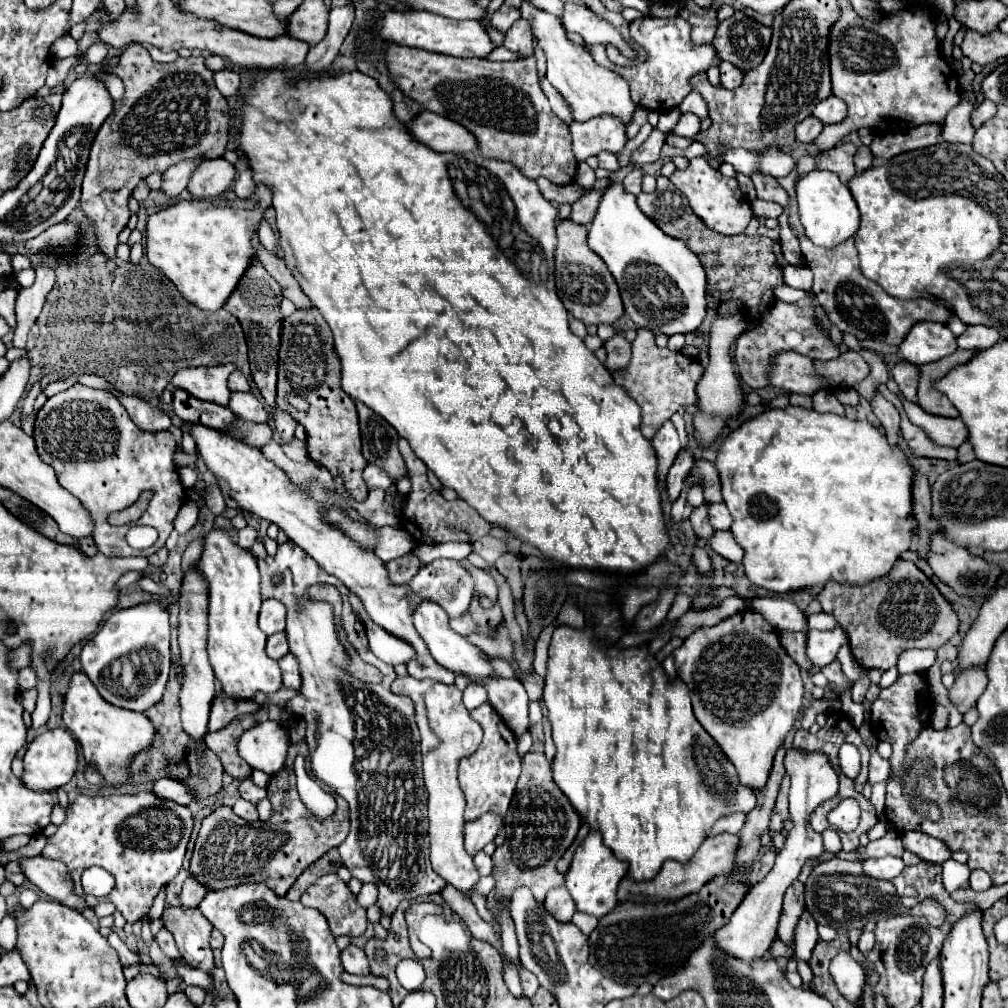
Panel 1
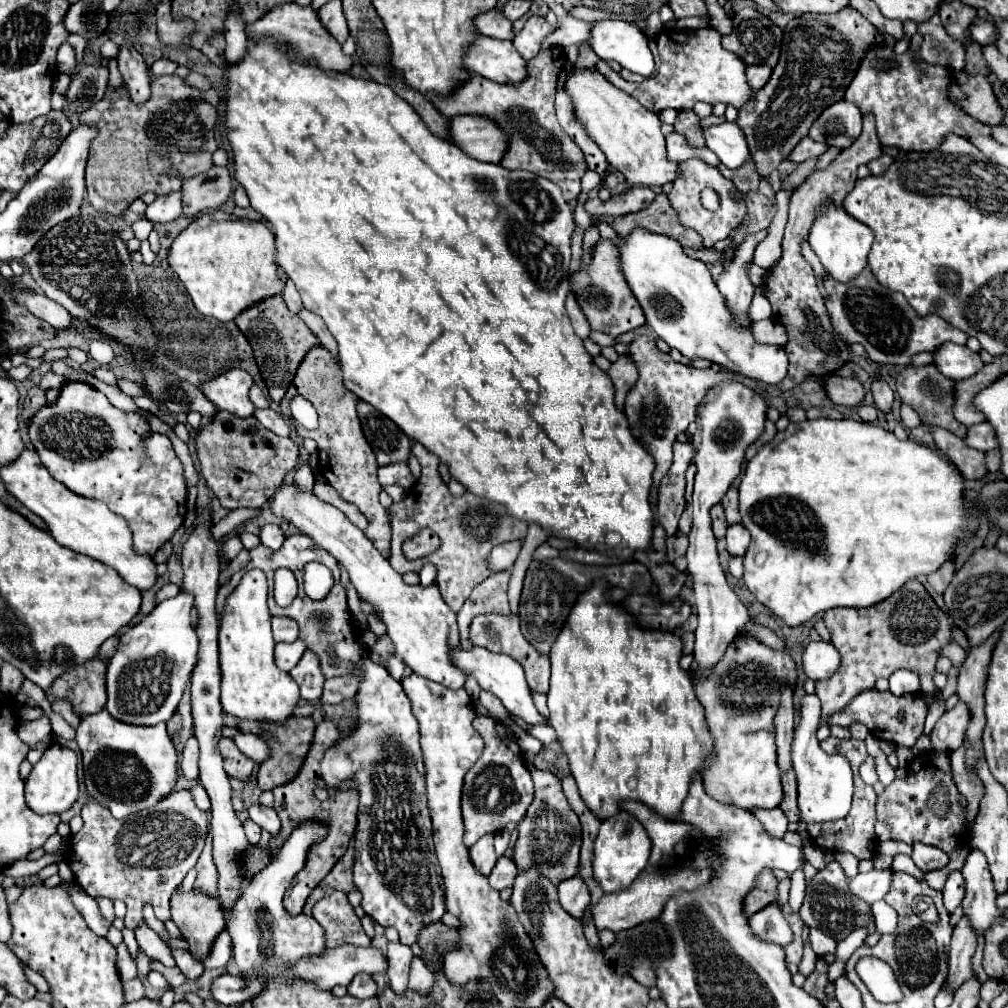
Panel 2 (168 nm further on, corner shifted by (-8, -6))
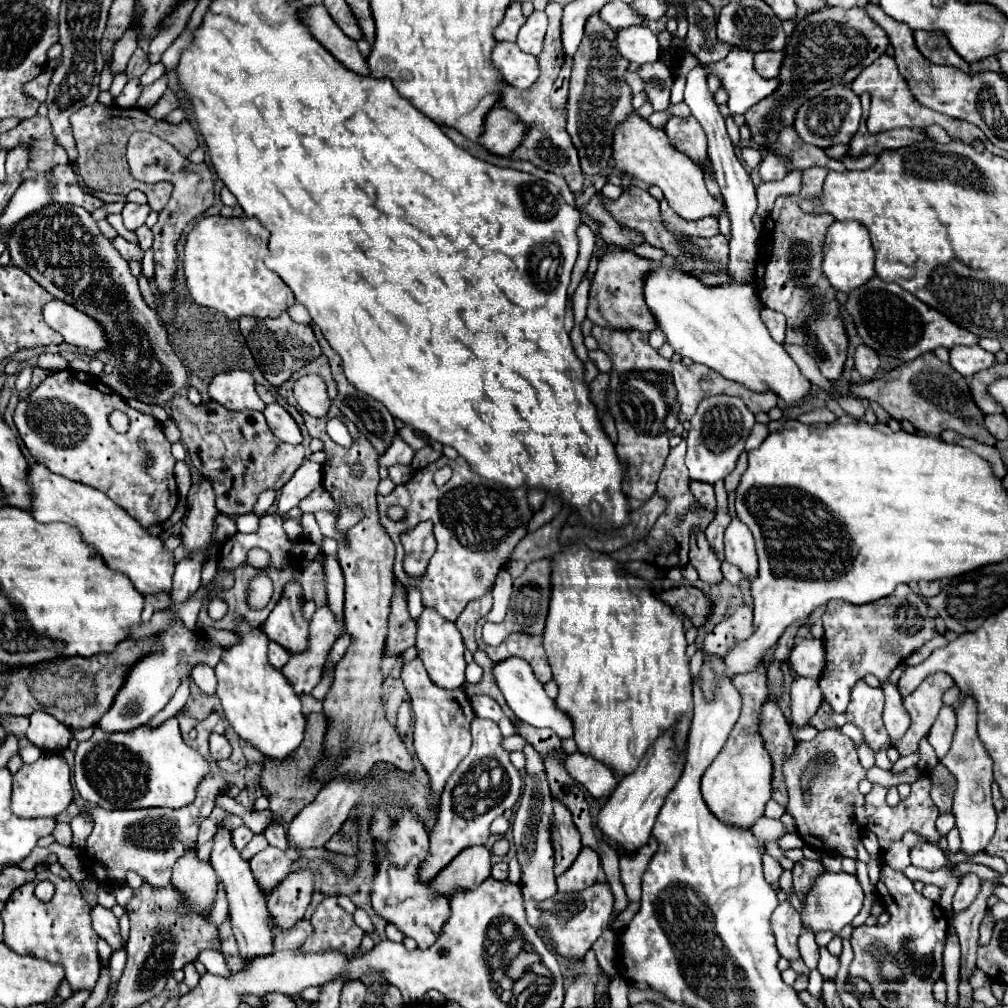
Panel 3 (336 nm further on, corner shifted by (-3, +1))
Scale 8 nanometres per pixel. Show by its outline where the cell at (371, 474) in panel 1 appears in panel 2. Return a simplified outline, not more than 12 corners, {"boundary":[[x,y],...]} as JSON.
{"boundary":[[407,462],[379,468],[381,486],[399,484],[409,490],[415,478]]}

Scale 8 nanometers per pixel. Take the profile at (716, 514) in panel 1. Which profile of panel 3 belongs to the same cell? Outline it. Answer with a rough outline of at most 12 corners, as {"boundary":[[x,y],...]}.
{"boundary":[[740,519],[724,533],[726,561],[756,575],[752,533]]}

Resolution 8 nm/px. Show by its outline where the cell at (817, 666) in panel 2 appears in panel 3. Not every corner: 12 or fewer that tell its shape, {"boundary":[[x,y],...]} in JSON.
{"boundary":[[802,639],[790,653],[794,671],[818,679],[826,663],[820,639]]}

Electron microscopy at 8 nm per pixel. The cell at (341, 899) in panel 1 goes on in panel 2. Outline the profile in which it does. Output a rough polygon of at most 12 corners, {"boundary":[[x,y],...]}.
{"boundary":[[345,892],[313,906],[325,946],[369,946]]}

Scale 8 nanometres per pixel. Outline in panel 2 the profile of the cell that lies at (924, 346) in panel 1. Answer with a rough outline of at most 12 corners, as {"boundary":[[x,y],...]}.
{"boundary":[[945,342],[935,350],[941,374],[959,382],[985,364],[967,346]]}

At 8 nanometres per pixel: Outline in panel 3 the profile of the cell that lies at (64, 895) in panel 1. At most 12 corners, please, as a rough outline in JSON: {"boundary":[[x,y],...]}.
{"boundary":[[102,905],[90,907],[94,931],[120,947],[118,919]]}

